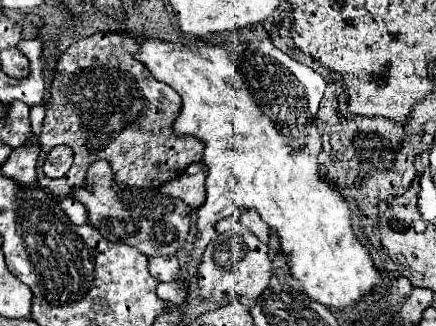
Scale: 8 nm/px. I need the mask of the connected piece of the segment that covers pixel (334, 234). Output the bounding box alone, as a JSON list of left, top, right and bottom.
[135,36,383,310]

